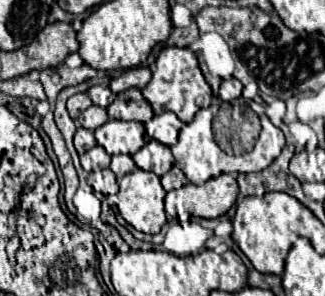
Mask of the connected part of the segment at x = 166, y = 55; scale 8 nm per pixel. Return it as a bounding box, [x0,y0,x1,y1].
[141,46,213,124]

